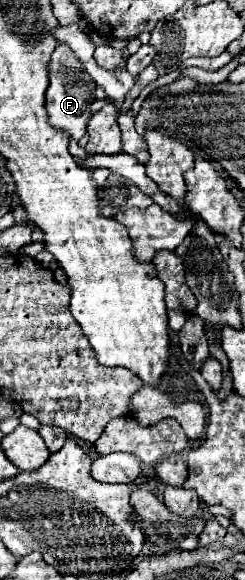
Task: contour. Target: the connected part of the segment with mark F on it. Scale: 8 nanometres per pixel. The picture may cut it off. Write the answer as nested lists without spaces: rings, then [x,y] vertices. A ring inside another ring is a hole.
[[[60,44],[50,60],[50,86],[46,90],[46,110],[50,124],[66,132],[70,138],[80,140],[86,134],[86,124],[92,116],[90,104],[94,102],[94,88],[96,82],[86,72],[86,68],[82,68],[82,62],[74,56],[74,52],[70,52],[66,44]]]

